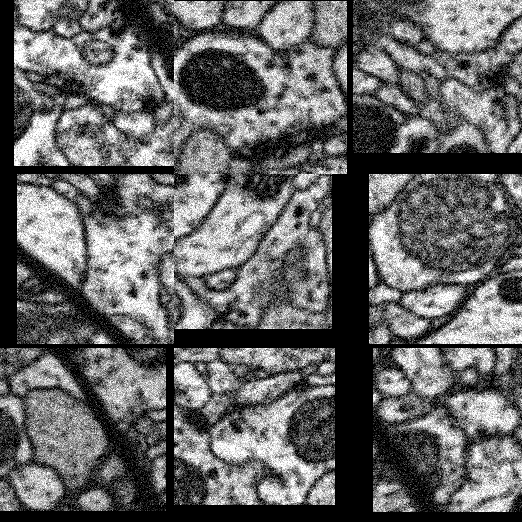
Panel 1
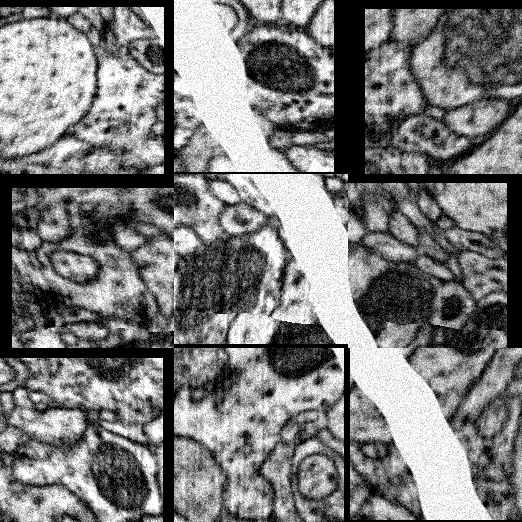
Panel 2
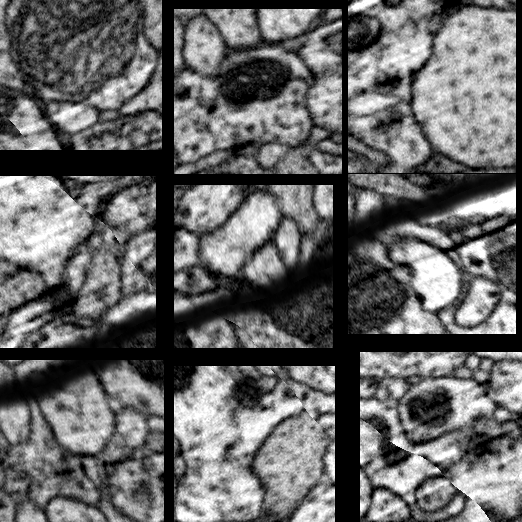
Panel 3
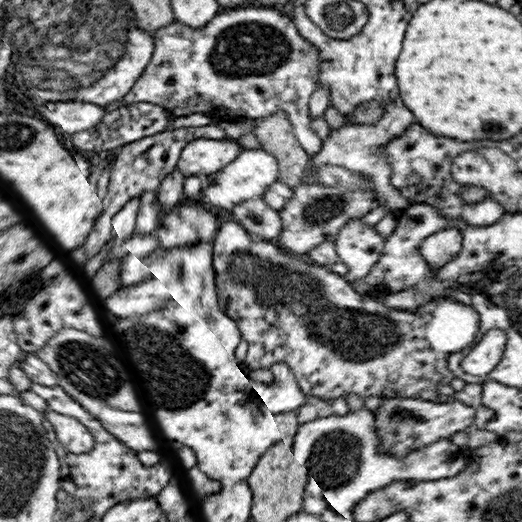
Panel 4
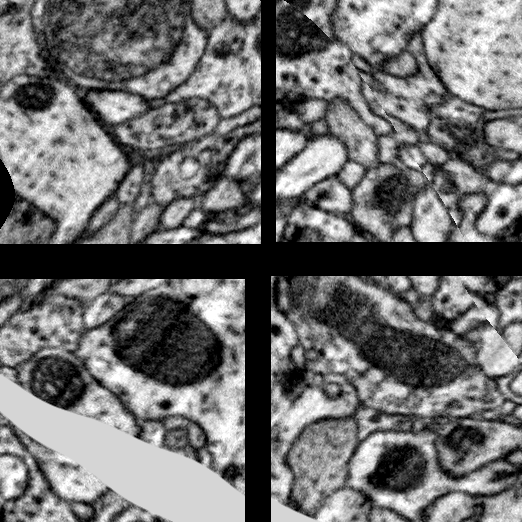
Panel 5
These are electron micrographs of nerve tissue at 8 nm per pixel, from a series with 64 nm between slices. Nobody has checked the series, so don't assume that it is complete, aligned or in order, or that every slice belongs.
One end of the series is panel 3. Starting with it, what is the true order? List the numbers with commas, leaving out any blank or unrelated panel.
3, 5, 4, 2, 1

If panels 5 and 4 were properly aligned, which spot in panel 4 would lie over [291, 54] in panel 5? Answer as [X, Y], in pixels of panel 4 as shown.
[232, 73]

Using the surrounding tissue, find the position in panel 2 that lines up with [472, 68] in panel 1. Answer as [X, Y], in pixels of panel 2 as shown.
[486, 244]

